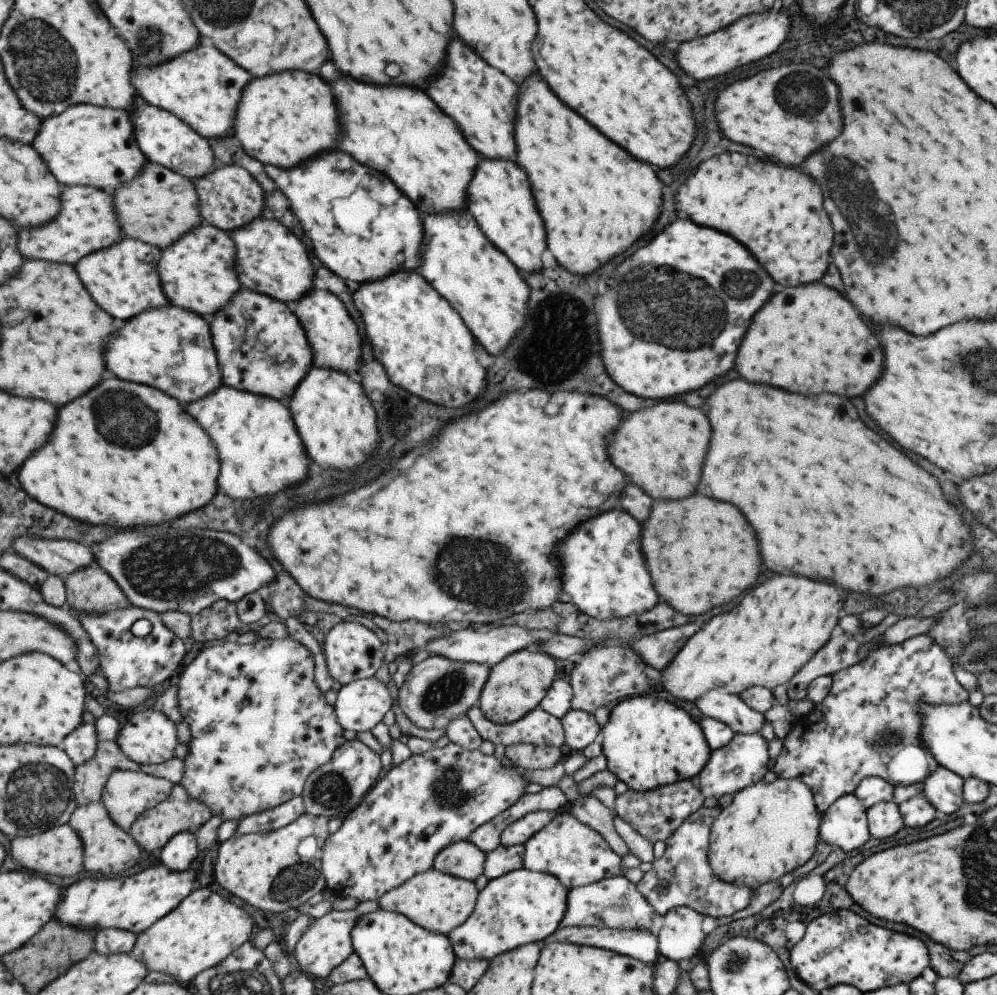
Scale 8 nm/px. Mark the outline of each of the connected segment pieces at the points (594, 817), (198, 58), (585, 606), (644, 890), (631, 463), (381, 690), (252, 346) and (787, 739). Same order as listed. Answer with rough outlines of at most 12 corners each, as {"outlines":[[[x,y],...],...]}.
{"outlines":[[[592,794],[562,810],[598,832],[615,854],[630,853],[612,825],[613,812]],[[209,41],[137,67],[140,101],[233,136],[245,68]],[[609,510],[557,554],[561,588],[589,618],[640,615],[657,594],[641,528]],[[701,805],[664,840],[636,884],[656,914],[714,919],[747,906],[749,887],[707,858],[720,809]],[[665,400],[625,418],[611,462],[653,500],[695,492],[711,428]],[[373,677],[342,685],[334,704],[341,726],[372,731],[391,706]],[[243,289],[208,320],[224,384],[288,404],[314,366],[291,308]],[[927,633],[871,645],[771,770],[819,815],[867,777],[939,765],[920,704],[967,702]]]}

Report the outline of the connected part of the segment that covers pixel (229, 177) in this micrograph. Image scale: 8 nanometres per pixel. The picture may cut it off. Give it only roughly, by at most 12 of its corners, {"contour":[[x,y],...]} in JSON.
{"contour":[[240,165],[193,181],[205,223],[233,233],[266,216]]}

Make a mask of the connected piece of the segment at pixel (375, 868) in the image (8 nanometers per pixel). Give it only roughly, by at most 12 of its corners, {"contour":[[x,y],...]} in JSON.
{"contour":[[451,742],[329,835],[335,897],[377,902],[525,794]]}

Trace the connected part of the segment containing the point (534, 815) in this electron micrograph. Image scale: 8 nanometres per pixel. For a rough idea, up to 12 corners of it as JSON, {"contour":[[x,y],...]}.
{"contour":[[535,811],[513,821],[500,844],[524,845],[556,811]]}

